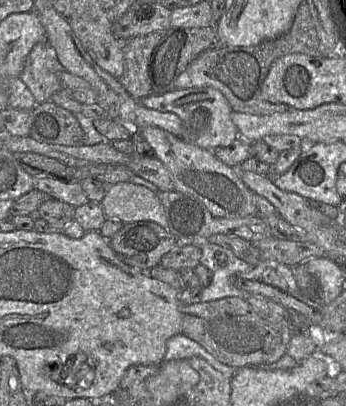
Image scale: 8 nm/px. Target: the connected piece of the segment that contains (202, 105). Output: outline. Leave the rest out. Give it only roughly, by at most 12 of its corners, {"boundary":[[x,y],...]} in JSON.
{"boundary":[[214,88],[137,100],[176,114],[181,139],[202,149],[239,137],[228,100]]}

